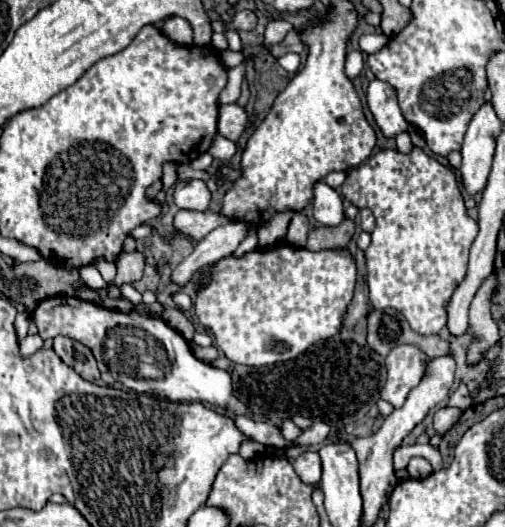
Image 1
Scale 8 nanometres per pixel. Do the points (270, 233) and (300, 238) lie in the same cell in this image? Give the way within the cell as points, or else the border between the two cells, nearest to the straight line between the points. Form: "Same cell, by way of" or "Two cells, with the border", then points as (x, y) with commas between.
Two cells, with the border (285, 242), (288, 225), (290, 224), (291, 218), (293, 217), (293, 212)

